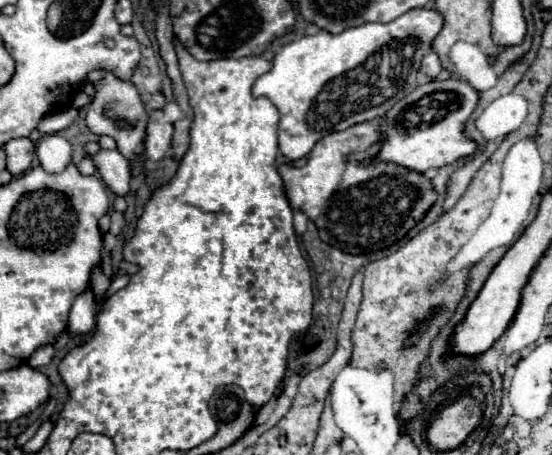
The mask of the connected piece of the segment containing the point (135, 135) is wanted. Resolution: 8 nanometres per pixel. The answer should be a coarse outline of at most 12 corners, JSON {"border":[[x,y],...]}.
{"border":[[92,72],[90,132],[112,136],[134,164],[148,112],[130,82]]}

